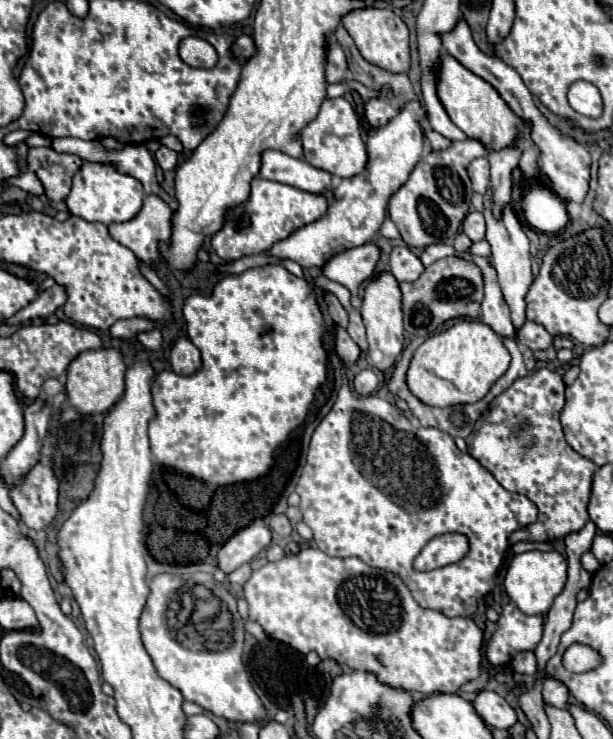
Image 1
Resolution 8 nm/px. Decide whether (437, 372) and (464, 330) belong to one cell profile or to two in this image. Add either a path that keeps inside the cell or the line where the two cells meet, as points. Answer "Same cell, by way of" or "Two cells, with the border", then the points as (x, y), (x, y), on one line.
Same cell, by way of (455, 331)

